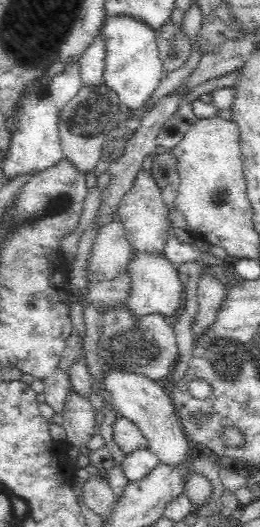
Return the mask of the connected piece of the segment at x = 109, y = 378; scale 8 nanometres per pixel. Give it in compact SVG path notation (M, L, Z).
M103 372L101 379L103 390L108 392L110 402L119 416L131 418L131 422L139 427L139 430L148 440L148 446L155 456L163 464L172 467L181 467L182 463L191 456L189 454L189 438L185 438L185 433L181 430L180 418L175 416L175 408L169 400L169 395L155 380L151 380L145 375L136 375L133 372Z

